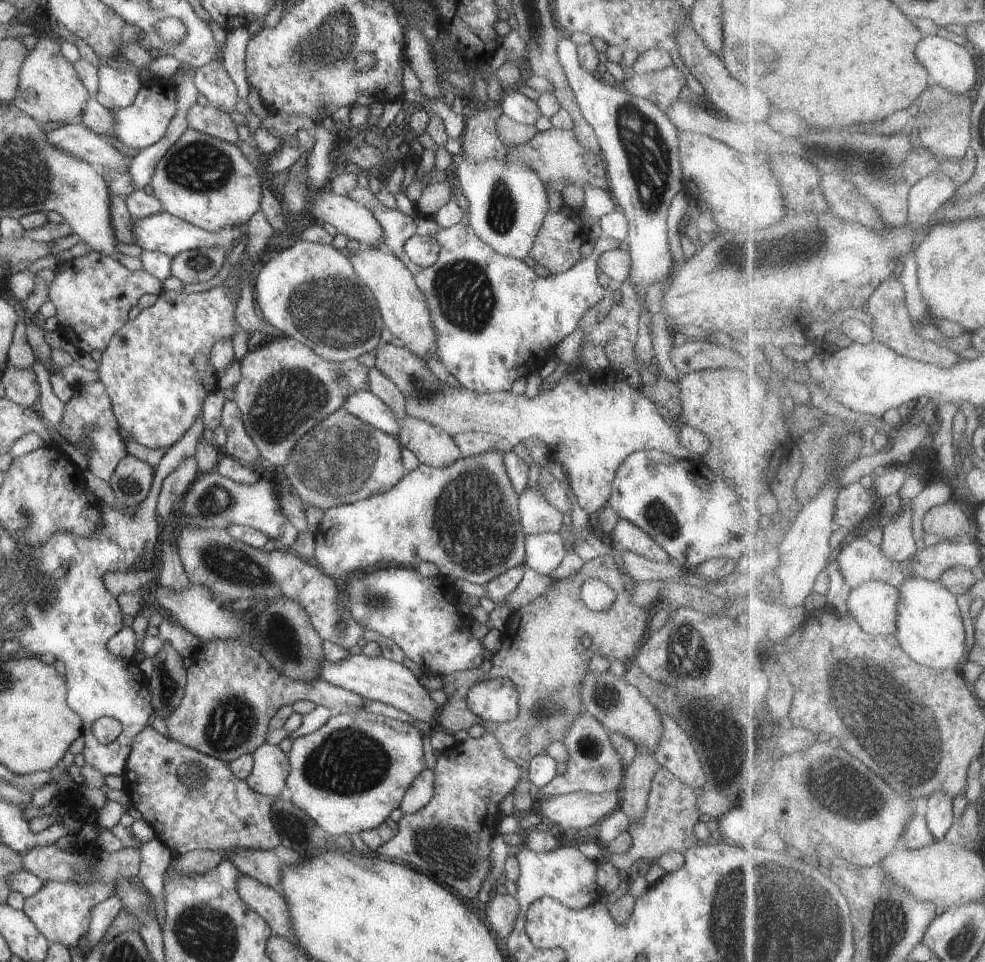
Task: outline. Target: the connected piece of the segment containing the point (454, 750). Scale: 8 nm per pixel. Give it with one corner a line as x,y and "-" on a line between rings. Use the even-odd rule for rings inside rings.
490,733
457,742
436,760
435,793
422,810
405,814
397,833
376,851
377,856
416,869
460,898
474,898
490,876
492,840
501,818
500,804
521,777
519,766
504,756

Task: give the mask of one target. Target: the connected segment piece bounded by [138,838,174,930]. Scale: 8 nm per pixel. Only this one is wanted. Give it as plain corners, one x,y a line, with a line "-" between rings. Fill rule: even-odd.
155,838
140,846
141,866
138,878
153,896
156,921
164,928
164,875
169,870
174,854
160,839

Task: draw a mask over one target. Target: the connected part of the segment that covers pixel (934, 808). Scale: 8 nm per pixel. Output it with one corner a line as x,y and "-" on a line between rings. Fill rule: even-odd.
944,791
928,798
925,803
929,829
938,841
945,841
946,834
955,825
954,802

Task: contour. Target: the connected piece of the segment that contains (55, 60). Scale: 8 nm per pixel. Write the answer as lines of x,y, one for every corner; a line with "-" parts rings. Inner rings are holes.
42,33
39,37
39,42
29,50
29,55
23,60
19,72
18,94
12,103
39,124
46,122
58,122
61,125
80,124
85,104
92,95
79,79
73,63
62,54
60,39
49,33

